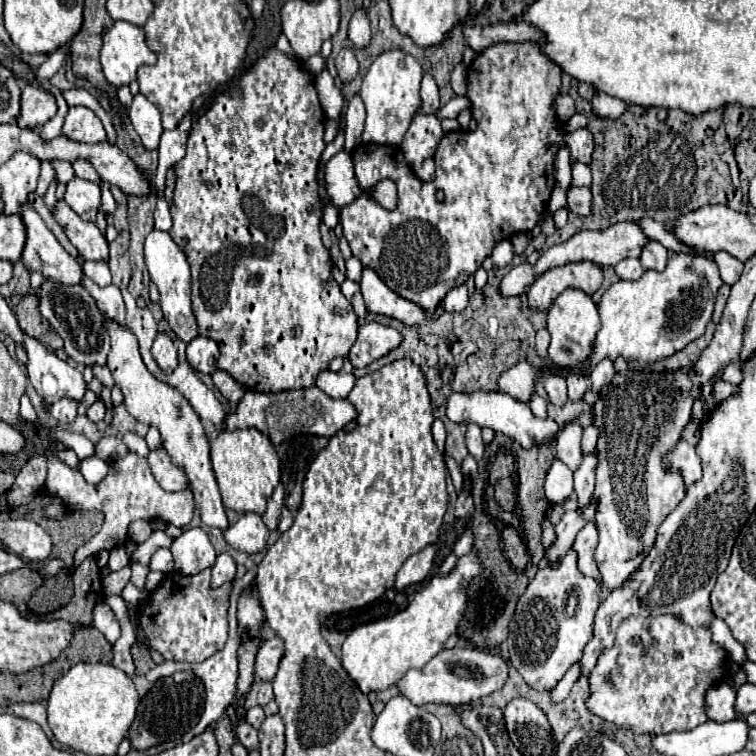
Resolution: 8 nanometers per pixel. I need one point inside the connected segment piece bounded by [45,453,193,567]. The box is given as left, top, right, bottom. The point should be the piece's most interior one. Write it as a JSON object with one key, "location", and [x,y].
{"location":[129,492]}

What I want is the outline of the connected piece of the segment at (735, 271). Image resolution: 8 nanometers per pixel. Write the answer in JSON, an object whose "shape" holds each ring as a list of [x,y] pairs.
{"shape":[[[725,251],[715,253],[713,259],[717,261],[717,267],[719,267],[719,273],[721,273],[723,283],[727,283],[727,285],[737,283],[737,279],[741,277],[741,271],[743,271],[743,263],[741,263],[739,259],[731,257],[731,255],[725,253]]]}

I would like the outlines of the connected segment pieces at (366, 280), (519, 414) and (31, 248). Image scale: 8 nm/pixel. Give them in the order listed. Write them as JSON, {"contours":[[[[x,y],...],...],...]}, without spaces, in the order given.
{"contours":[[[[363,267],[363,279],[361,279],[361,293],[367,305],[367,311],[371,313],[381,313],[393,319],[403,321],[405,325],[419,325],[425,321],[425,311],[417,307],[415,303],[399,297],[393,293],[373,269]]],[[[475,391],[475,393],[451,393],[447,399],[447,417],[455,425],[463,423],[477,423],[481,429],[489,427],[495,433],[503,433],[511,439],[515,439],[521,447],[533,447],[539,441],[549,441],[559,425],[553,419],[537,419],[529,407],[507,393],[485,393],[485,391]]],[[[21,203],[19,207],[19,217],[25,223],[25,231],[27,231],[27,239],[25,239],[25,247],[23,247],[23,255],[21,261],[23,265],[33,273],[39,271],[43,277],[53,279],[55,283],[81,283],[81,265],[61,247],[61,243],[55,239],[55,235],[47,229],[47,225],[43,223],[43,219],[39,217],[39,213],[29,205],[29,203]]]]}

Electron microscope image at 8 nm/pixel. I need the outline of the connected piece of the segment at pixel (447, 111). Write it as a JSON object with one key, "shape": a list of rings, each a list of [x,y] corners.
{"shape":[[[453,97],[445,107],[441,107],[435,115],[439,117],[439,119],[445,119],[445,117],[457,117],[463,109],[469,109],[469,99],[465,99],[465,97]]]}

